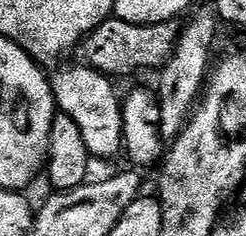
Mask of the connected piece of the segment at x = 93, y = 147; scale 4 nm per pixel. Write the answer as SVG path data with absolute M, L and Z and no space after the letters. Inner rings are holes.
M86 64L79 66L63 66L60 70L50 71L49 81L51 91L55 97L56 107L81 128L81 136L85 136L85 148L91 153L92 159L111 158L115 153L123 150L123 107L121 105L120 95L115 95L115 86L108 75L91 69Z

